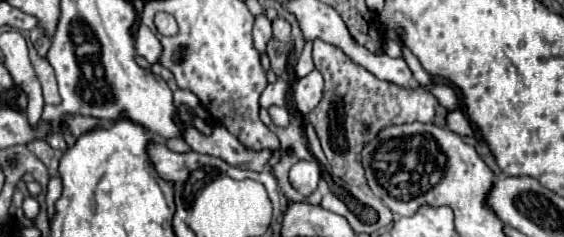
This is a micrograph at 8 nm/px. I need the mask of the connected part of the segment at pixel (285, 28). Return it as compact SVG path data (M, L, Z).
M275 17L273 19L273 37L267 43L267 55L271 59L271 69L277 77L281 77L285 73L289 49L291 49L291 25L289 25L289 21Z

